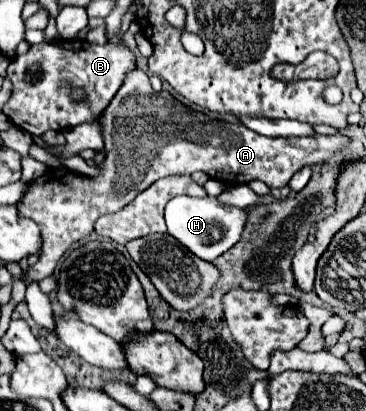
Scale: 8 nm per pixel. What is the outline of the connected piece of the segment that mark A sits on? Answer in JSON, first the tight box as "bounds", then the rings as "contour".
{"bounds":[16,70,348,286],"contour":[[[132,70],[126,76],[124,84],[104,110],[100,124],[104,130],[106,158],[98,164],[98,176],[80,176],[66,168],[48,168],[44,176],[28,184],[24,196],[16,204],[18,214],[34,220],[44,238],[38,262],[26,270],[26,286],[52,274],[66,250],[90,236],[100,216],[122,210],[158,178],[202,170],[210,178],[232,186],[262,180],[268,188],[282,188],[300,168],[326,162],[348,142],[348,138],[340,134],[288,138],[260,136],[238,122],[194,112],[182,106],[174,96],[156,94],[142,70]]]}

